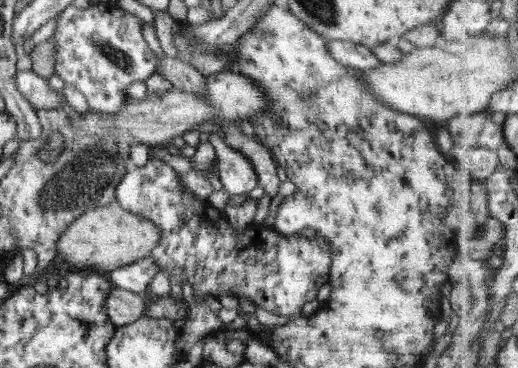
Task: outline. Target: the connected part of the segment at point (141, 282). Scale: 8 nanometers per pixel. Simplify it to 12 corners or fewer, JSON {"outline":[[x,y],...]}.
{"outline":[[149,255],[106,276],[114,287],[149,300],[148,283],[159,271]]}

